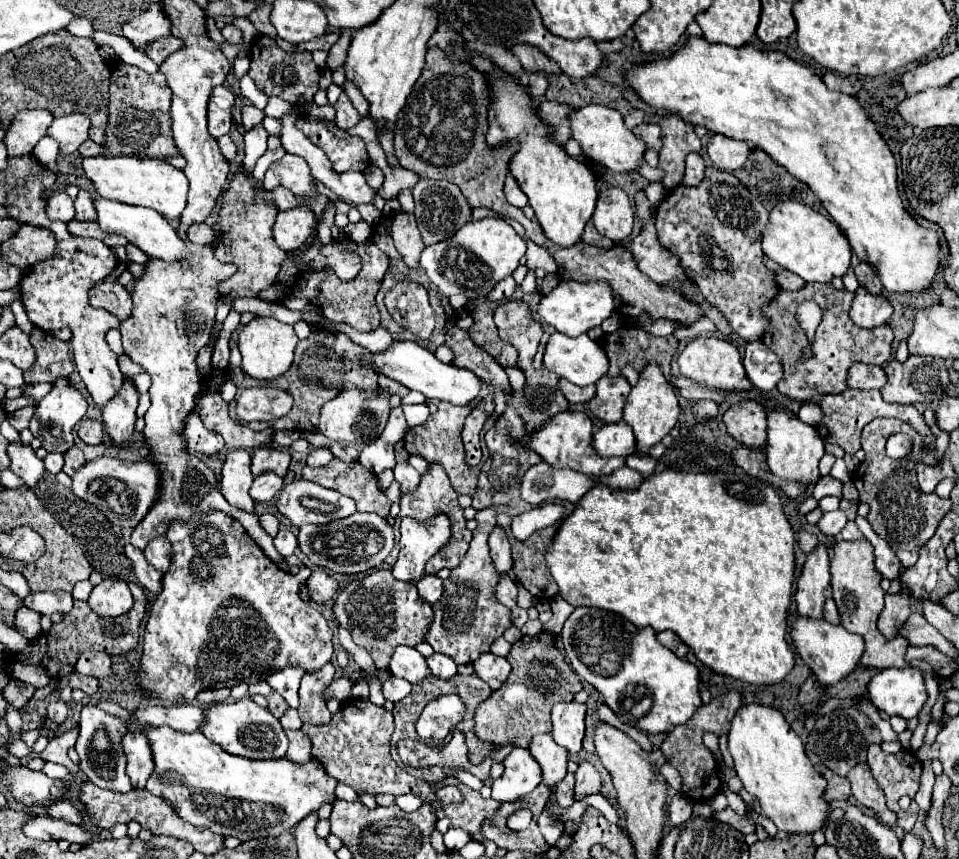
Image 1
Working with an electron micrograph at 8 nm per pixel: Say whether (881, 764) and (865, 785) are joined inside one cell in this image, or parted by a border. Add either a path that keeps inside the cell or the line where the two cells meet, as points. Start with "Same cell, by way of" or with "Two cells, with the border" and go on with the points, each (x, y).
Two cells, with the border (867, 762), (874, 779), (884, 792), (888, 809), (897, 815), (897, 825)

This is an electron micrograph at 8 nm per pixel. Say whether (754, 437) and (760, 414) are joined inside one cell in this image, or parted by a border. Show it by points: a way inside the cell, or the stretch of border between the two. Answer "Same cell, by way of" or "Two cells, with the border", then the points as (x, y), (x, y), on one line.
Same cell, by way of (749, 427)

